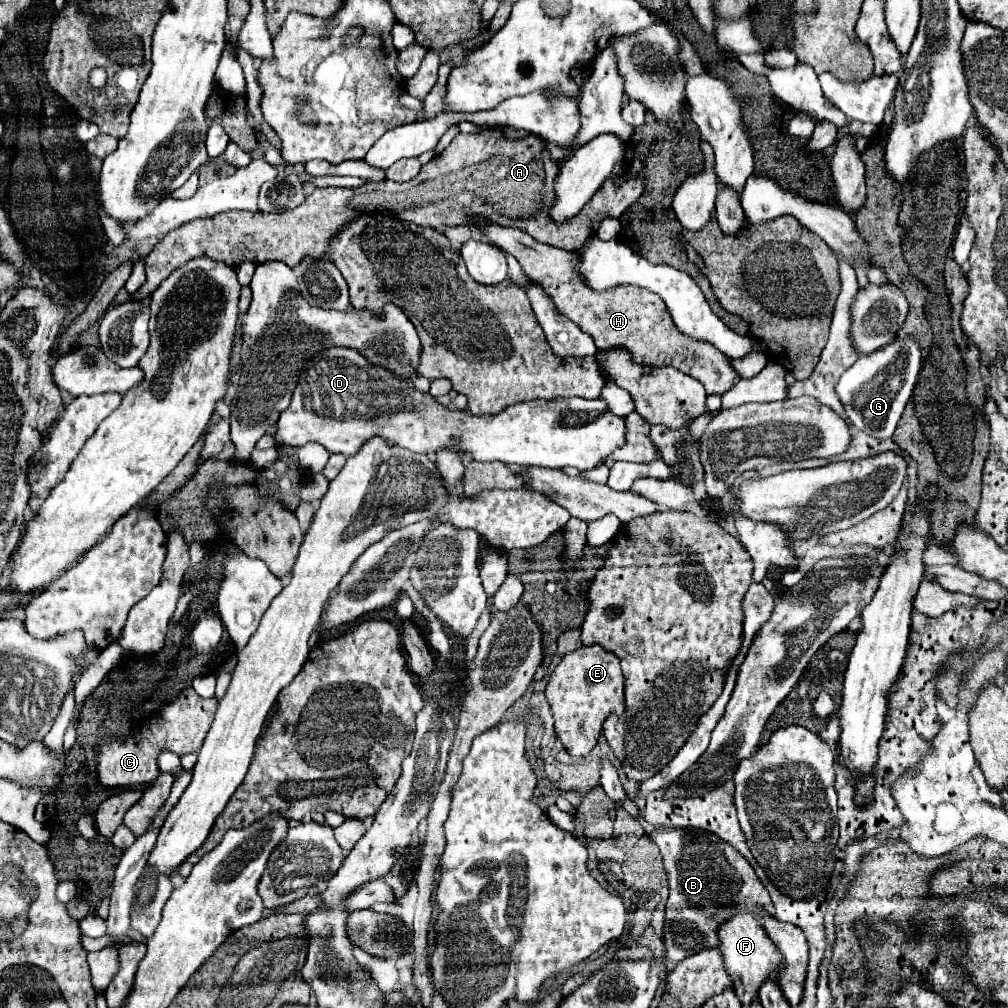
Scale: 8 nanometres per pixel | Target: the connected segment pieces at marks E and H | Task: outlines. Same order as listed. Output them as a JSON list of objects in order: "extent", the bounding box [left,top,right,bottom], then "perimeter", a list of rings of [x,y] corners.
[{"extent":[545,645,623,757],"perimeter":[[[601,645],[581,647],[573,653],[567,653],[561,663],[551,673],[545,697],[555,719],[557,739],[563,743],[565,751],[575,757],[585,757],[597,745],[601,737],[603,721],[613,715],[623,715],[623,675],[617,655],[603,649]]]},{"extent":[475,221,739,395],"perimeter":[[[479,221],[475,229],[487,235],[493,245],[499,245],[507,253],[511,253],[523,267],[525,275],[545,289],[545,293],[557,305],[559,313],[567,315],[595,339],[597,349],[625,347],[635,355],[637,363],[645,361],[647,365],[655,367],[675,367],[701,381],[707,395],[723,395],[739,381],[739,373],[733,369],[731,359],[715,345],[697,341],[681,333],[673,323],[663,299],[655,297],[655,293],[633,285],[617,285],[613,289],[593,291],[591,287],[587,287],[587,283],[583,285],[583,277],[579,273],[579,257],[573,251],[555,249],[551,245],[535,241],[521,229],[489,225],[487,221]]]}]

